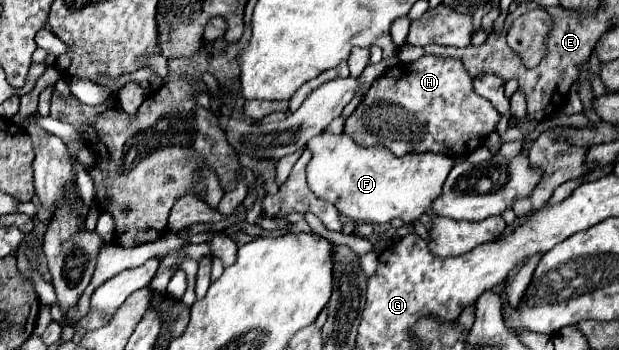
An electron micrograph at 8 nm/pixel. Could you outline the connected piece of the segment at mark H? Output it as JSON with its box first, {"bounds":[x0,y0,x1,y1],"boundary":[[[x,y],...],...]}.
{"bounds":[344,56,500,160],"boundary":[[[428,56],[420,62],[394,66],[373,82],[346,120],[344,134],[358,146],[370,148],[382,144],[396,156],[434,152],[456,160],[480,148],[498,122],[500,114],[488,100],[474,92],[472,78],[466,74],[462,62]]]}

